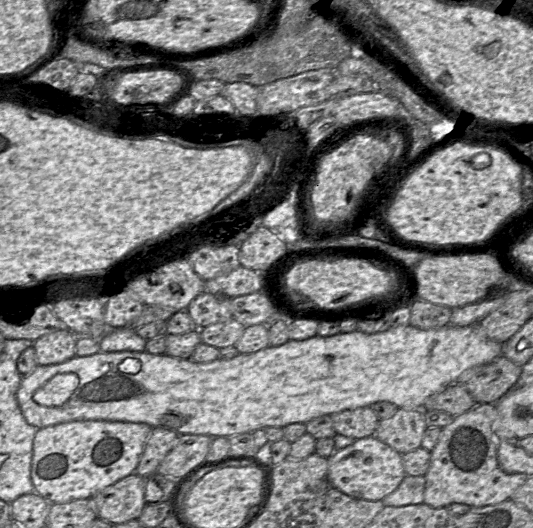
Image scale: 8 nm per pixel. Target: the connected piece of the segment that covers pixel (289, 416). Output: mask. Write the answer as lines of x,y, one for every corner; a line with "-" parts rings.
411,325
390,328
375,334
360,331
339,333
334,336
314,336
306,340
289,340
285,344
267,347
254,353
238,354
232,359
219,358
209,363
197,363
191,359
182,359
163,355
153,355
147,352
97,352
89,356
74,356
70,360
54,365
37,365
29,374
22,377
17,392
17,401
26,421
36,427
44,428
60,423
82,420
102,420
146,423
152,428
164,427
177,432
179,435
208,435
210,437
227,437
268,427
285,427
292,423
307,423
312,419
327,414
335,414
349,409
372,406
374,403
388,401
402,409
423,409
425,401
434,394
443,391
453,383
458,383
460,376
467,370
487,364
502,355
502,344
488,338
485,331
478,325
456,327
448,325
439,329
421,330

